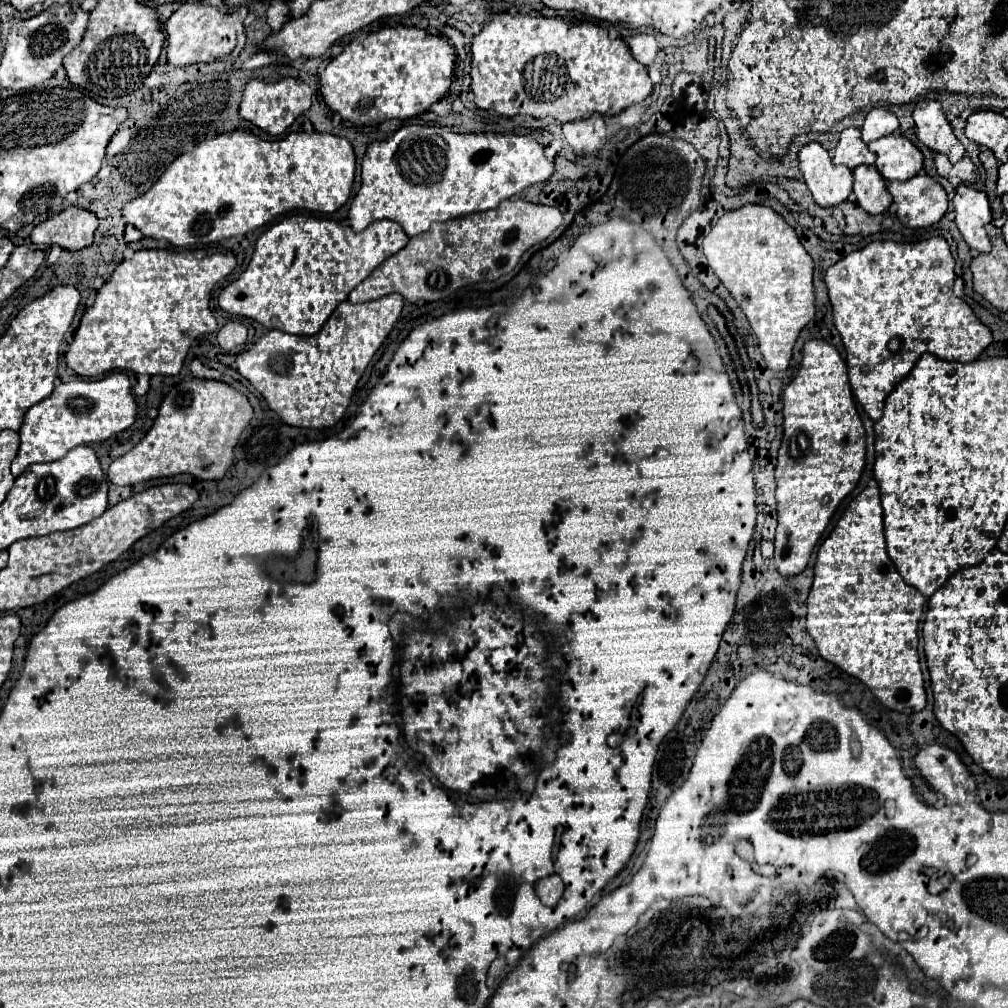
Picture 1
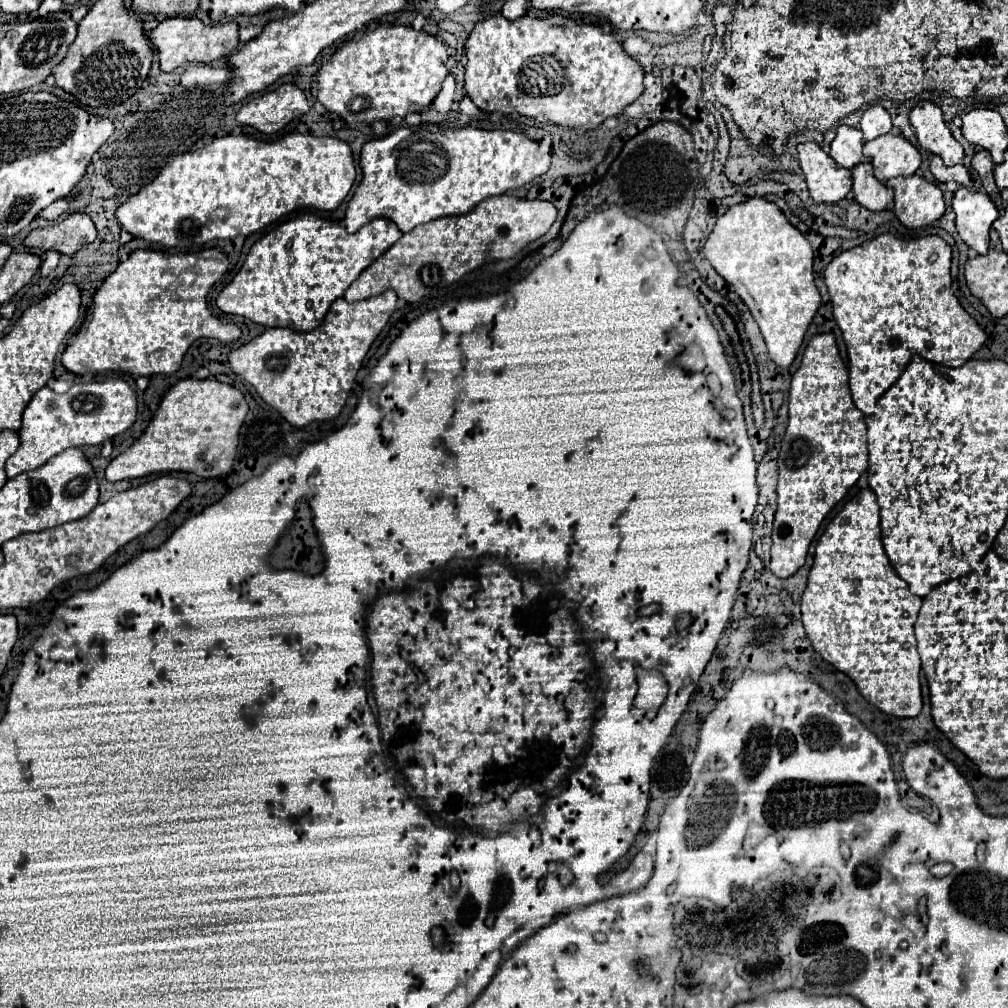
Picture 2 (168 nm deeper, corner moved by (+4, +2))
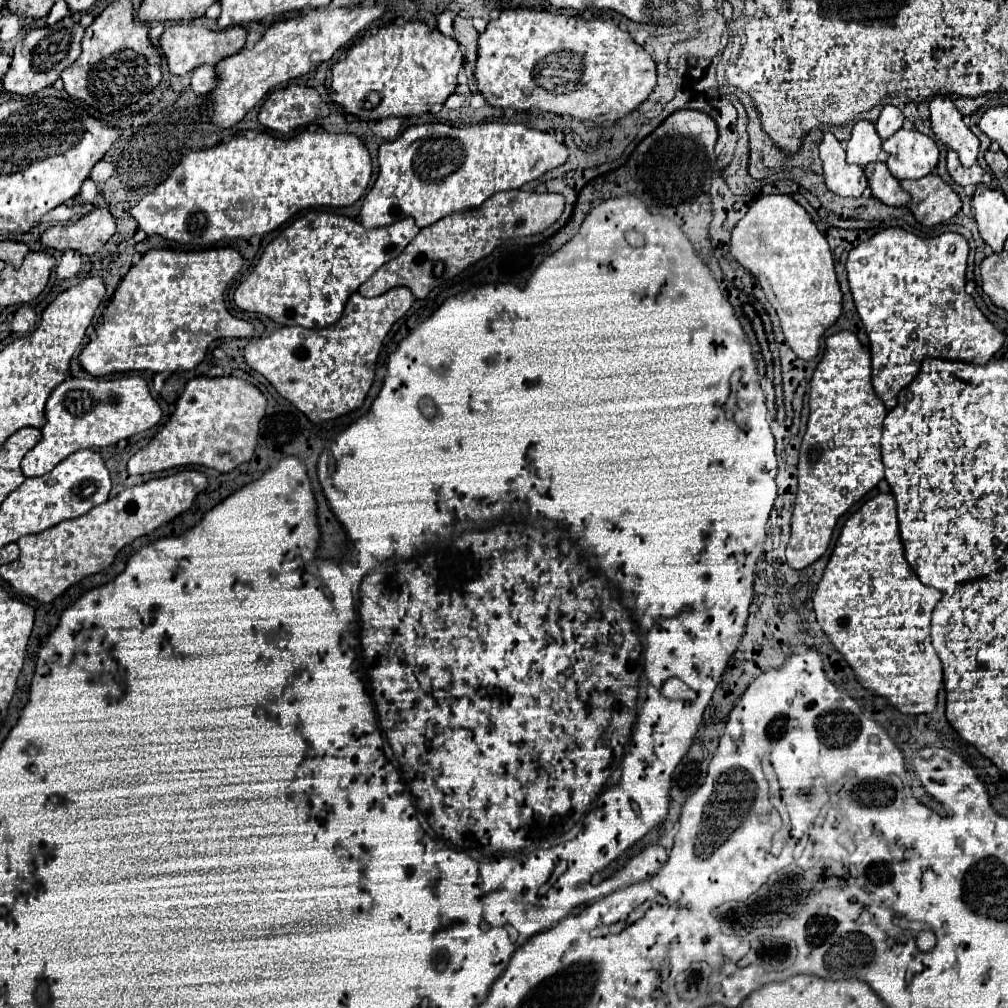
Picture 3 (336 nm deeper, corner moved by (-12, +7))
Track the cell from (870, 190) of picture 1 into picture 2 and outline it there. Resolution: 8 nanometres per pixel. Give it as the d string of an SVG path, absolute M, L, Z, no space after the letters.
M858 164L852 168L854 198L868 210L884 210L894 198L894 192L874 178L870 164Z

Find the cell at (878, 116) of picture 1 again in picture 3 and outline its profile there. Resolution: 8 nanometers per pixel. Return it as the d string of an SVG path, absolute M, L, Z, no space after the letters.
M886 105L882 111L880 111L880 117L876 121L876 131L882 139L888 139L892 137L904 123L904 115L898 107L894 105Z

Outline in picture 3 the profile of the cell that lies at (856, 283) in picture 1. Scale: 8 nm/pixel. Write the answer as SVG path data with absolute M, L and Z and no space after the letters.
M888 227L850 251L846 261L848 283L860 319L870 337L872 385L886 409L896 407L898 393L912 383L924 357L986 365L1004 345L1004 335L982 315L974 299L964 291L968 251L968 241L960 233L944 233L922 239L900 227Z

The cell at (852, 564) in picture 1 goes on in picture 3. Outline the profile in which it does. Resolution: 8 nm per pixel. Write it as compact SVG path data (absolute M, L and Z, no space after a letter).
M880 493L866 501L848 517L826 565L822 581L814 593L814 613L834 647L854 669L858 683L880 697L886 697L900 713L920 715L936 709L936 697L942 687L942 663L930 643L930 615L942 593L916 577L904 559L904 547L898 533L896 501L890 493Z

